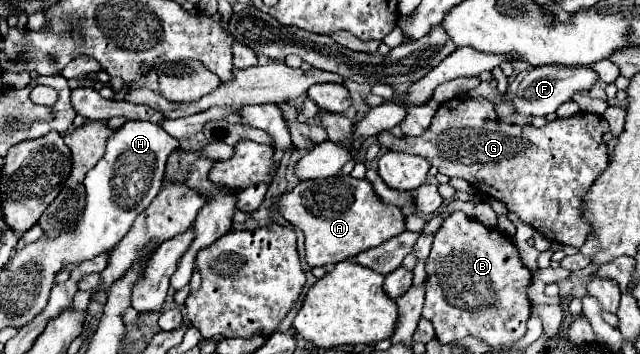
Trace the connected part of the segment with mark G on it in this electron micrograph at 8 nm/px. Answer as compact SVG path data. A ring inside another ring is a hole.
M470 96L452 98L440 104L438 112L432 118L430 128L422 136L394 138L390 132L380 132L378 140L388 150L418 154L430 160L430 164L436 166L440 174L446 174L448 178L462 178L470 182L478 192L482 192L482 196L504 202L508 212L514 212L522 222L530 224L544 238L580 248L590 232L590 226L580 218L582 194L608 166L608 150L606 144L602 142L604 132L610 132L608 122L604 120L604 116L578 112L570 118L558 118L542 128L534 128L532 124L524 124L524 126L504 124L502 120L496 118L494 110L496 104L486 98L470 98Z

